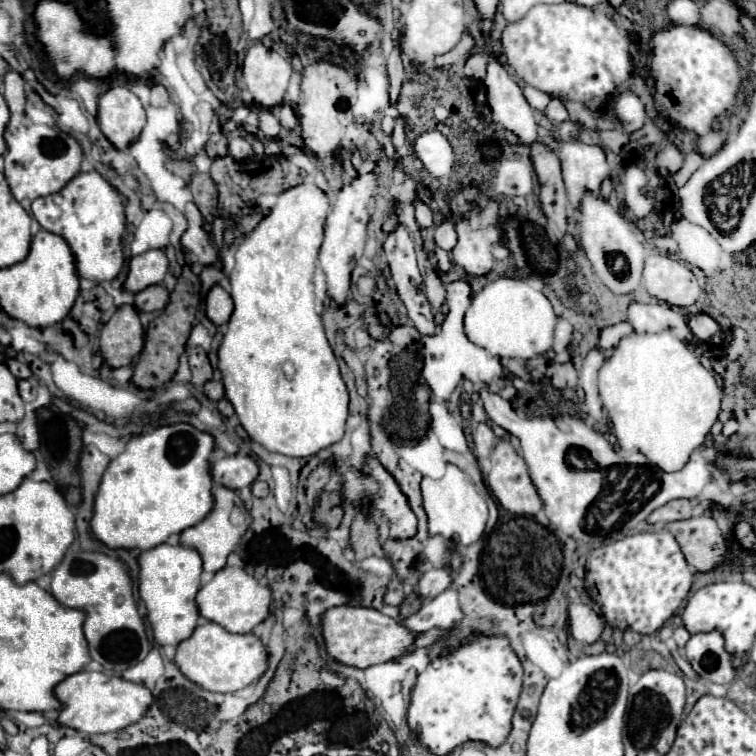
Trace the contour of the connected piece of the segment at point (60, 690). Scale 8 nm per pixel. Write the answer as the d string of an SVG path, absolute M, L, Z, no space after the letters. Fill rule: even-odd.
M79 671L75 675L69 675L55 687L55 695L63 703L57 719L59 725L73 727L89 735L125 729L145 717L153 703L153 693L147 689L147 685L133 683L123 677L109 677L99 671Z

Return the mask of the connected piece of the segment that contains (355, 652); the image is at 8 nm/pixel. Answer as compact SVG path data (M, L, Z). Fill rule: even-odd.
M355 605L333 607L323 615L321 623L323 623L323 637L327 643L327 653L333 659L359 669L381 665L401 655L407 655L409 651L413 651L417 639L417 633L407 629L403 621L387 617L371 607L355 607Z

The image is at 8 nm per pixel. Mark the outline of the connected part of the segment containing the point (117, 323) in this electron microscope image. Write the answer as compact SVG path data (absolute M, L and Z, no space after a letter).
M121 305L101 329L101 353L109 367L131 365L143 351L145 331L135 305Z

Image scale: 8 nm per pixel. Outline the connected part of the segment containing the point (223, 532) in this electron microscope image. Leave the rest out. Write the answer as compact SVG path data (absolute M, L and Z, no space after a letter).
M215 485L213 495L215 495L213 511L201 523L197 523L197 525L193 525L193 527L189 527L189 529L185 529L181 533L181 545L197 549L201 553L201 557L203 557L203 569L209 571L209 573L217 573L219 569L223 569L227 565L227 557L233 553L233 549L239 543L239 539L245 535L245 531L241 531L241 527L235 527L237 531L233 531L233 525L229 523L229 515L233 511L233 507L237 503L241 503L237 491L221 487L221 485Z

